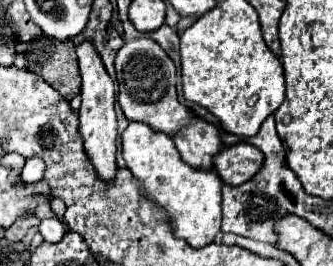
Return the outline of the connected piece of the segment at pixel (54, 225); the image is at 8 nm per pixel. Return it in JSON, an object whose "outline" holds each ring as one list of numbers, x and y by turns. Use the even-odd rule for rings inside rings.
{"outline":[[43,219,39,225,39,231,47,243,59,243,65,235,65,225,57,219]]}

